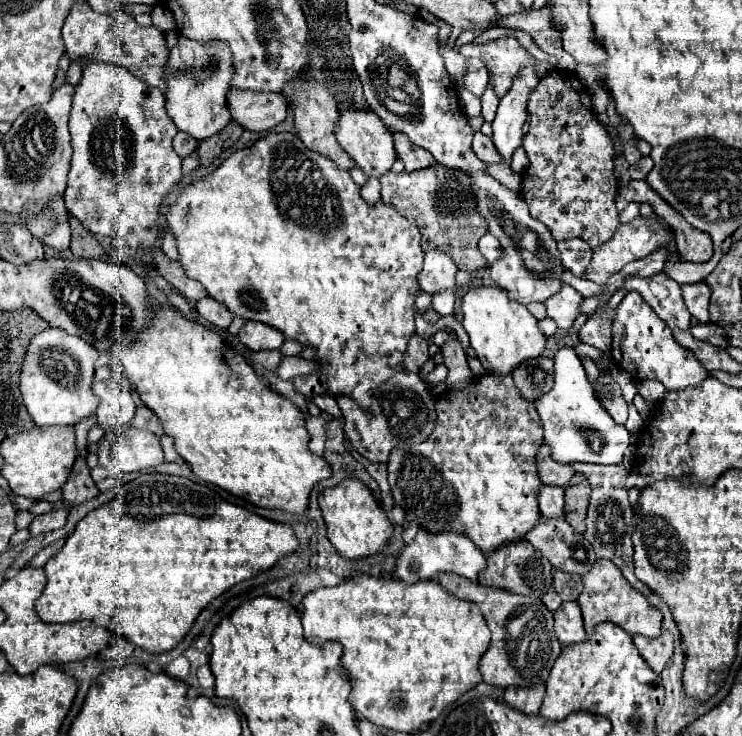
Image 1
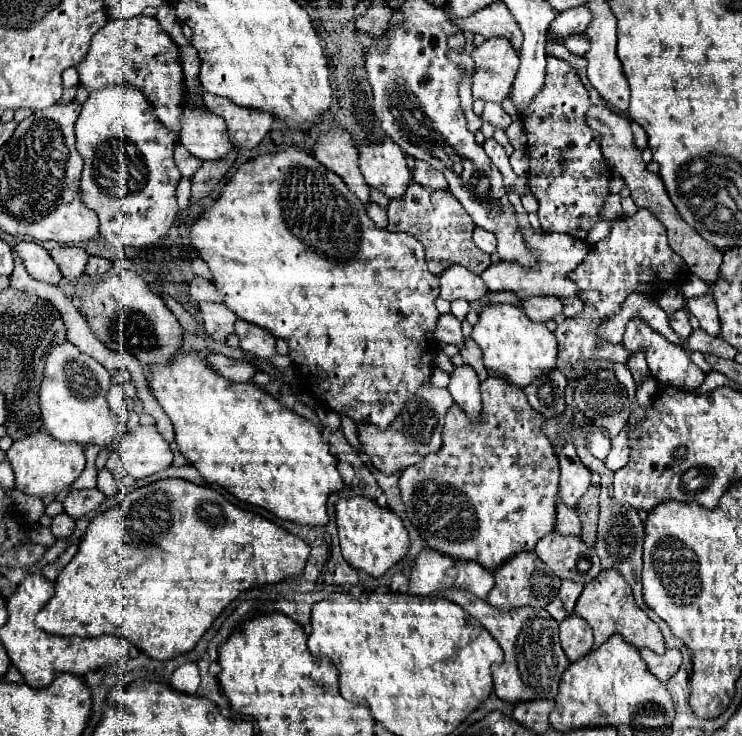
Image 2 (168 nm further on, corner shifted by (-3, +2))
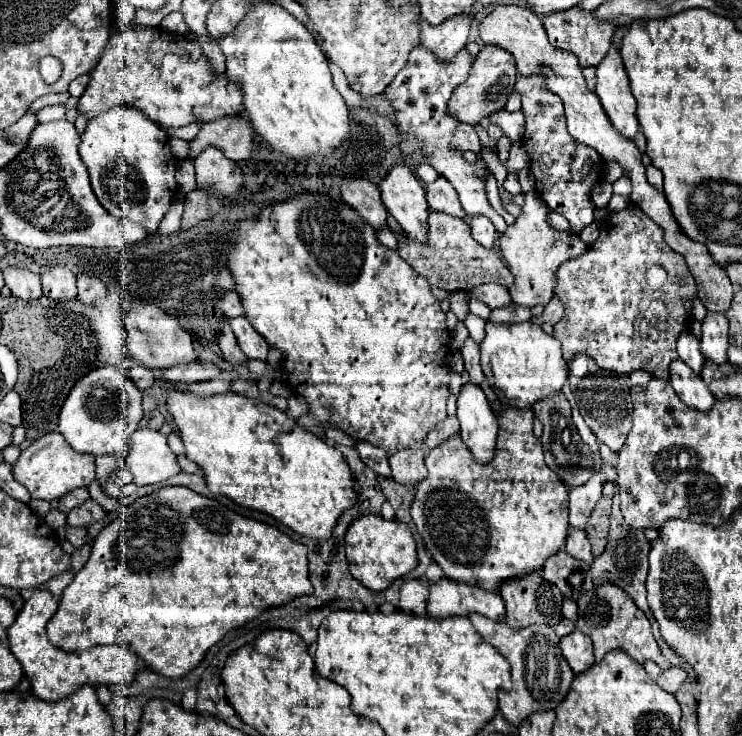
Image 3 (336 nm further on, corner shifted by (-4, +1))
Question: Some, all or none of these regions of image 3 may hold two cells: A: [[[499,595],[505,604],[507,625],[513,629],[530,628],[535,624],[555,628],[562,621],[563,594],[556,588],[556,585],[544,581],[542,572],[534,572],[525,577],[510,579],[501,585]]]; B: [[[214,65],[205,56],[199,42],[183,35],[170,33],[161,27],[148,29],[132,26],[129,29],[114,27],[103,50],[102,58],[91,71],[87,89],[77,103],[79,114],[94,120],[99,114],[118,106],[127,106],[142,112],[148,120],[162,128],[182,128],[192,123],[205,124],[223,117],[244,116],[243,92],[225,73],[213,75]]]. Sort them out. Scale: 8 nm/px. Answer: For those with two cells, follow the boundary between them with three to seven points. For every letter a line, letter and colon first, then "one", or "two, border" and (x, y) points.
A: one
B: one

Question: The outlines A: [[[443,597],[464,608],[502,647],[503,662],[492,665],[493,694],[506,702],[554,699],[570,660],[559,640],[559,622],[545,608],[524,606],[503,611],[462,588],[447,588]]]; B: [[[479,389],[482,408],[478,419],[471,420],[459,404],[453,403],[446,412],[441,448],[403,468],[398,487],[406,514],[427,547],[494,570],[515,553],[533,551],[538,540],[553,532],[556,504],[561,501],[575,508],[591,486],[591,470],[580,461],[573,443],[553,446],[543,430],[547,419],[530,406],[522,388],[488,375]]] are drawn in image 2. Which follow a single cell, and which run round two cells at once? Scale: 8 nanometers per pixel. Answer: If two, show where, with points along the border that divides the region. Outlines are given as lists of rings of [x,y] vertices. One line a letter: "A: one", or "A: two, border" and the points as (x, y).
A: one
B: two, border (555, 447), (554, 452), (558, 461), (557, 496), (559, 500)

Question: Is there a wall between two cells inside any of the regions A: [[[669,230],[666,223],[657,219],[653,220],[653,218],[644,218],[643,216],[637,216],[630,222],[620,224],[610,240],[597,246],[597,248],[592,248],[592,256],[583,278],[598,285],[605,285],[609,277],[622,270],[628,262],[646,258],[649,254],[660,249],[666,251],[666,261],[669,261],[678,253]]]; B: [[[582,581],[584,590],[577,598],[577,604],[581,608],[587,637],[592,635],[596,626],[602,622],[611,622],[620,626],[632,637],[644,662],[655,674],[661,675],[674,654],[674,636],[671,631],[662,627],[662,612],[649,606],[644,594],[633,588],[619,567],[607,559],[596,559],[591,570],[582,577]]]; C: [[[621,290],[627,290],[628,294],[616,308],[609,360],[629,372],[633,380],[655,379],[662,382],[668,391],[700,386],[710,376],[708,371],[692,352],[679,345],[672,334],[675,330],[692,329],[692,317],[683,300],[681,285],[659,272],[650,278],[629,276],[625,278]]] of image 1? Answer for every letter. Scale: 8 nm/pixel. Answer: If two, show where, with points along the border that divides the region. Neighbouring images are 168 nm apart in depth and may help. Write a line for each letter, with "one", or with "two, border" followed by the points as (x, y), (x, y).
A: one
B: two, border (663, 628), (657, 637), (647, 637), (639, 634), (635, 634), (632, 637)
C: two, border (628, 291), (631, 289), (635, 290), (672, 330)

